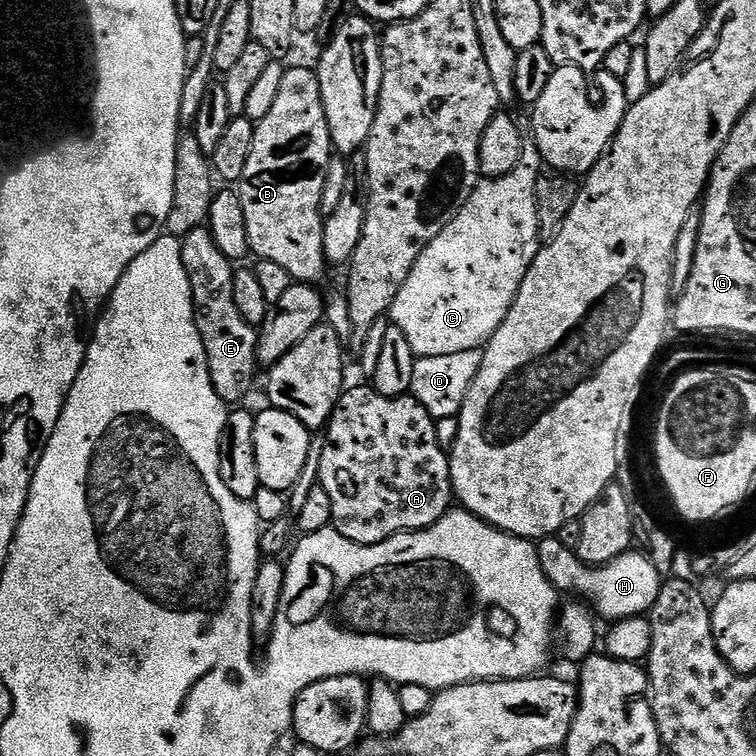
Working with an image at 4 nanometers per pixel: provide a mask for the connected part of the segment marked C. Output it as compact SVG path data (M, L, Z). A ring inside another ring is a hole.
M525 139L518 166L505 176L481 179L468 201L460 207L460 213L444 227L438 238L430 241L426 250L422 250L390 309L391 323L406 334L406 342L410 342L410 350L416 357L438 358L438 354L483 349L498 326L502 326L528 268L542 247L535 204L535 186L541 175L542 161L536 141Z

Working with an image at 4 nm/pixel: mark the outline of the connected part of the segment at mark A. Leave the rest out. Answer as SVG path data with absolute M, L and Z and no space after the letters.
M375 387L352 388L341 395L332 416L327 422L326 431L323 433L324 449L320 462L319 487L326 490L330 498L330 510L332 511L331 527L335 528L338 534L350 538L355 544L381 544L383 540L389 540L400 532L420 532L423 528L429 528L431 524L437 524L445 514L453 507L454 493L452 491L452 465L449 453L442 446L438 446L438 434L436 433L436 421L431 414L425 410L419 402L410 394L403 396L384 396L377 392Z

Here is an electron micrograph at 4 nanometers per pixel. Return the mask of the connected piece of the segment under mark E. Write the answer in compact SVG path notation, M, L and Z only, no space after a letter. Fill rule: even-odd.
M204 226L194 228L183 236L180 253L190 278L192 308L196 312L196 325L202 338L212 385L225 404L239 405L243 401L240 399L251 390L256 380L258 332L242 318L242 314L238 314L238 306L234 306L233 261L218 250L218 242L214 242Z

